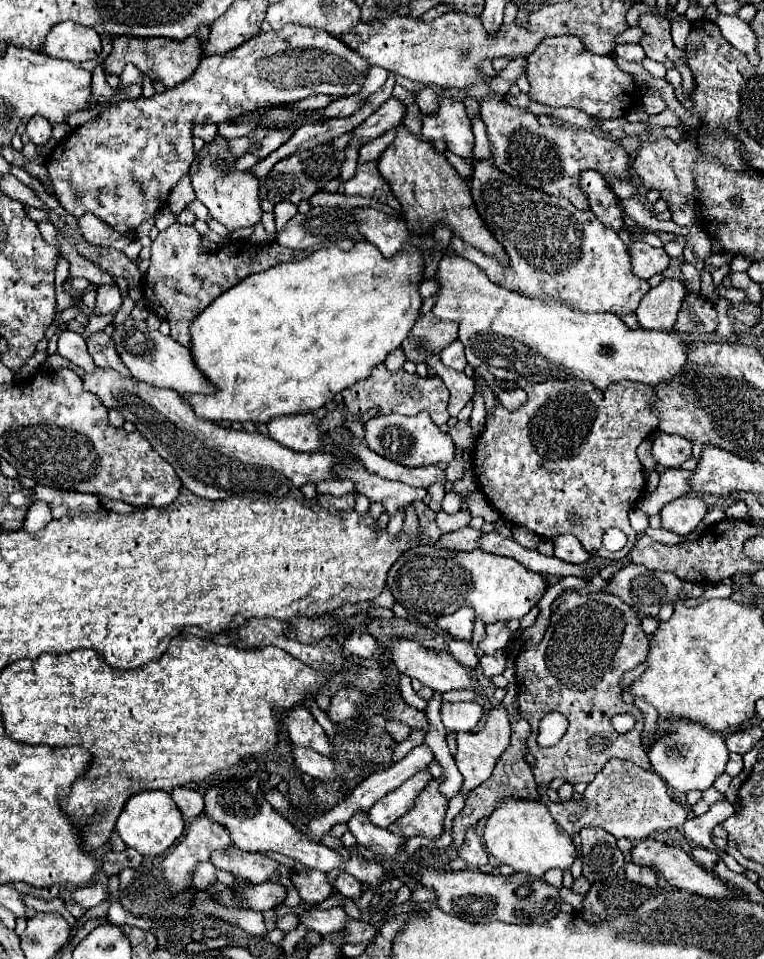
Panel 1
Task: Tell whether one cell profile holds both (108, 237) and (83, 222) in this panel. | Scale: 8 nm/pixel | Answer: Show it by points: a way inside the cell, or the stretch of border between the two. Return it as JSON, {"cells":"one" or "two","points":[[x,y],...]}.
{"cells":"one","points":[[95,227]]}

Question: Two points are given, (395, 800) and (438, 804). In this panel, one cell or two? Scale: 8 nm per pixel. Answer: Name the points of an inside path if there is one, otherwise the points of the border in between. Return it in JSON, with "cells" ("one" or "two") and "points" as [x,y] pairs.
{"cells":"two","points":[[388,828],[388,825],[391,825],[396,819],[399,819],[412,809],[418,795],[433,779]]}

